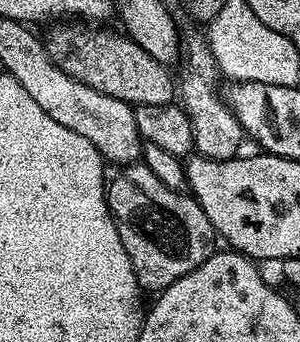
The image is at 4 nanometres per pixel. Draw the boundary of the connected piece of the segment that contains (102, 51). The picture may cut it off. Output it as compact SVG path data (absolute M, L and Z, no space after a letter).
M54 23L51 25L54 26L44 33L46 50L56 63L56 67L60 67L60 71L72 75L72 79L92 87L92 91L112 95L112 99L120 99L132 107L136 105L169 105L175 100L176 81L173 76L170 78L171 70L156 59L152 59L152 55L148 55L148 51L144 51L144 47L136 44L125 32L109 33L108 30L102 29L106 27L95 27L90 23Z

